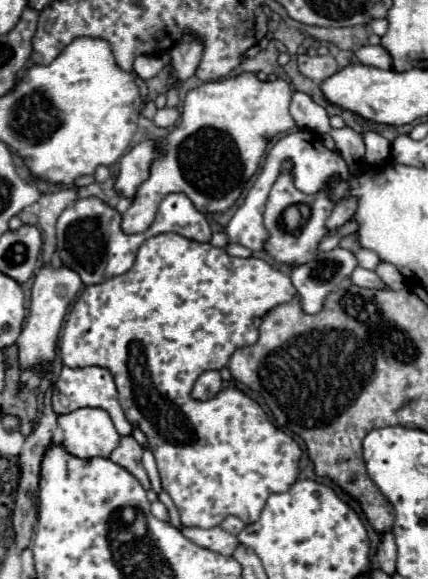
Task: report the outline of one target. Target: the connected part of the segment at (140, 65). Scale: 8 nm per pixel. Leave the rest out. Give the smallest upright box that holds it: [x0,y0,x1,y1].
[133,53,169,79]

